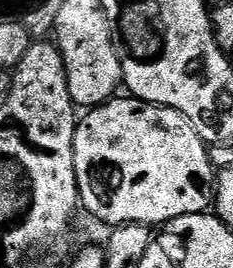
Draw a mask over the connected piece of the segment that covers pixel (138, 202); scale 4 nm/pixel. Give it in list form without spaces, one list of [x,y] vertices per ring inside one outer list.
[[[119,95],[84,112],[75,126],[73,163],[77,171],[79,199],[107,227],[117,225],[149,225],[163,227],[185,215],[206,213],[215,200],[217,170],[211,161],[209,146],[197,131],[177,111],[164,105],[138,101],[130,95]]]

